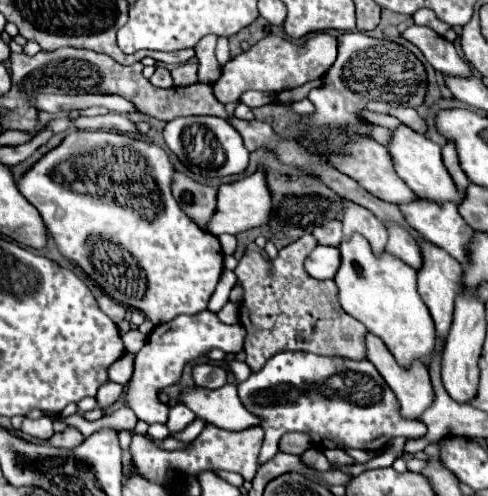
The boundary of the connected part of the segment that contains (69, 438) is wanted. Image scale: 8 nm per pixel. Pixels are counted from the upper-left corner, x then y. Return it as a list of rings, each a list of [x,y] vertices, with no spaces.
[[[68,426],[64,432],[54,434],[48,442],[50,442],[52,446],[56,446],[56,448],[66,448],[66,450],[72,450],[72,448],[76,448],[76,446],[80,446],[80,444],[84,442],[84,436],[82,436],[76,428]]]

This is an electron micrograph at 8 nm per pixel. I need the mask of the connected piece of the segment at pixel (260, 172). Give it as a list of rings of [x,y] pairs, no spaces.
[[[260,166],[252,176],[244,178],[244,180],[218,186],[218,208],[208,224],[208,232],[212,232],[214,236],[220,236],[224,232],[238,234],[238,232],[246,232],[250,228],[266,226],[270,222],[270,218],[272,218],[272,194],[268,188],[266,172]]]

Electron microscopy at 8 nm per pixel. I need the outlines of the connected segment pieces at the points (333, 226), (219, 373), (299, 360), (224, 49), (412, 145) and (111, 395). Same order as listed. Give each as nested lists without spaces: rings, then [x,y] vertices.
[[[330,220],[330,222],[314,228],[312,234],[318,238],[318,244],[340,246],[342,244],[342,222],[340,220]]]
[[[198,364],[194,366],[194,384],[202,388],[220,388],[228,382],[228,374],[222,366],[218,364]]]
[[[278,352],[268,360],[268,364],[252,372],[246,382],[238,386],[238,396],[248,412],[260,418],[260,426],[264,428],[264,444],[260,452],[260,462],[270,460],[278,450],[278,440],[288,432],[304,432],[316,444],[328,448],[358,448],[358,450],[380,450],[392,438],[406,436],[418,438],[427,433],[424,422],[408,422],[400,416],[400,404],[390,392],[388,384],[382,380],[380,372],[368,360],[354,362],[348,358],[322,358],[306,352]]]
[[[219,37],[216,46],[216,58],[220,65],[225,65],[230,60],[230,48],[226,37]]]
[[[400,126],[394,130],[388,152],[392,154],[394,160],[394,168],[396,174],[416,192],[416,196],[422,196],[426,200],[432,200],[436,204],[444,204],[444,202],[454,202],[460,204],[466,196],[464,192],[460,192],[456,188],[456,182],[452,180],[452,176],[448,174],[444,162],[442,162],[442,154],[440,154],[440,146],[430,142],[426,136],[410,130],[408,126]]]
[[[106,382],[106,384],[102,384],[102,388],[98,388],[98,394],[96,394],[98,406],[100,408],[112,406],[120,398],[122,390],[124,390],[124,386],[118,384],[118,382]]]

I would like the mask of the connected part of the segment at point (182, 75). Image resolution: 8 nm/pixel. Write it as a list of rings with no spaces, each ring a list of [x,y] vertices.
[[[186,62],[186,64],[178,64],[172,70],[172,78],[174,78],[174,86],[190,86],[196,82],[196,72],[198,72],[198,64],[196,62]]]

